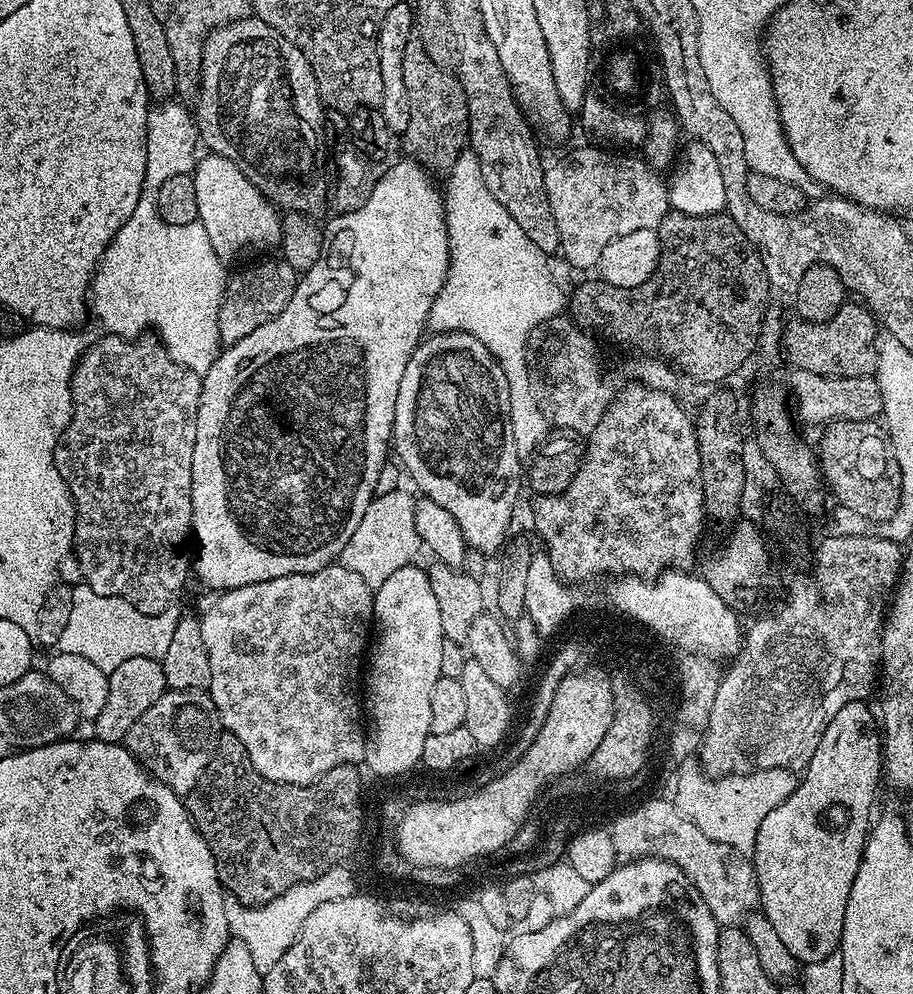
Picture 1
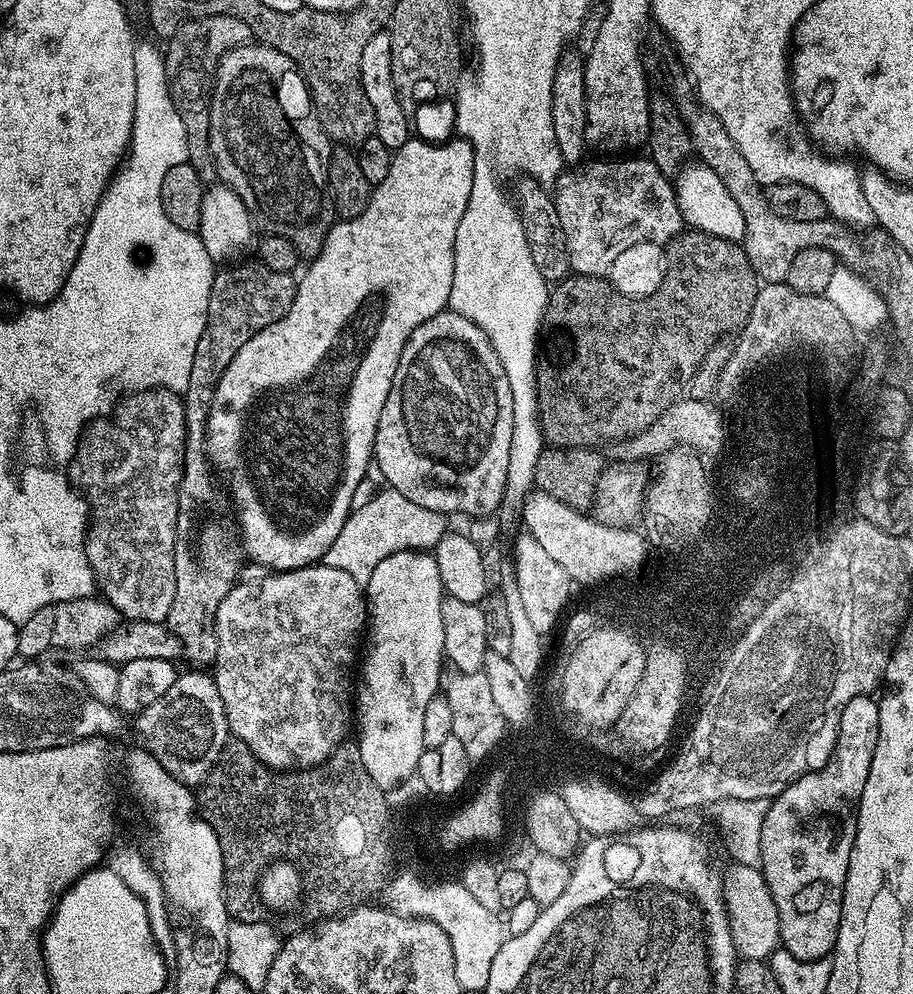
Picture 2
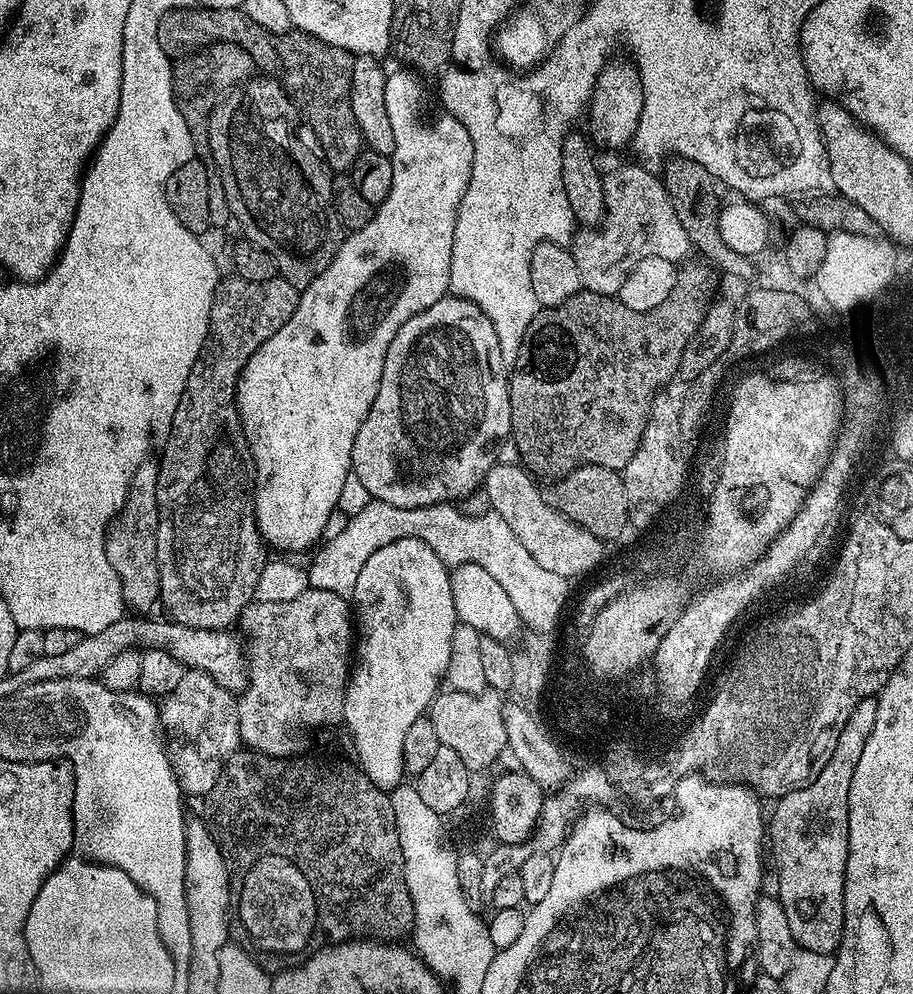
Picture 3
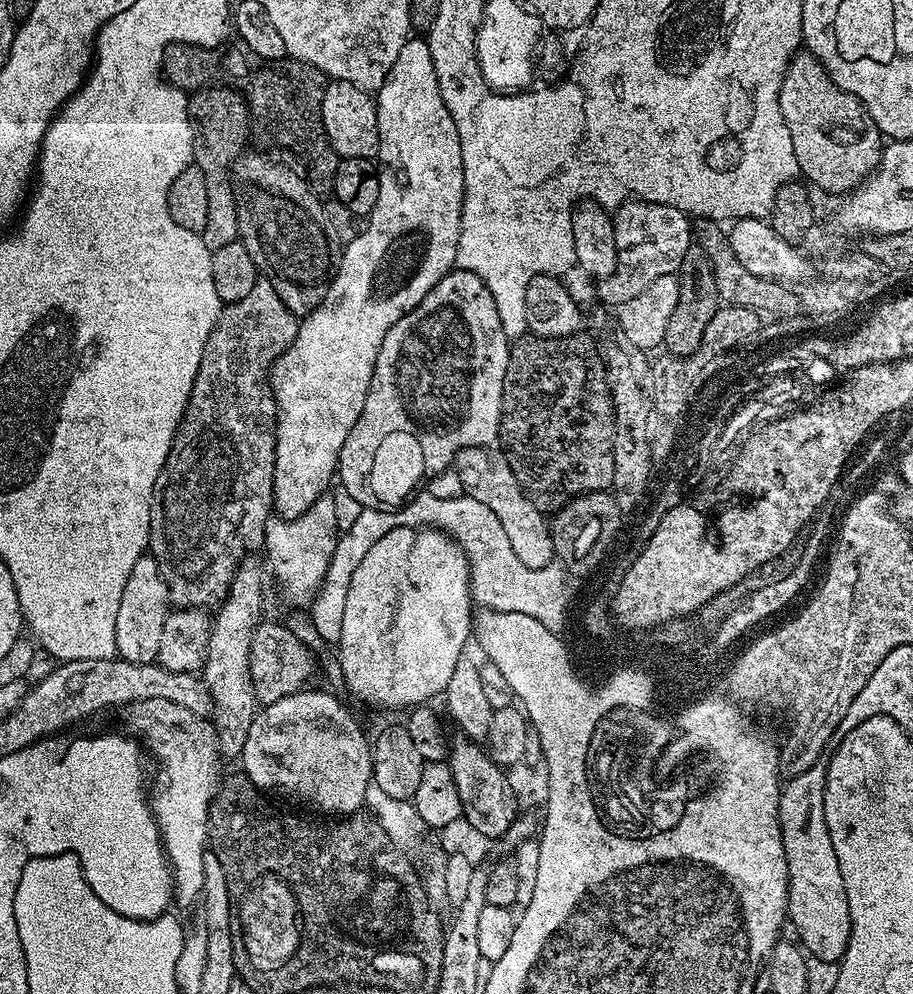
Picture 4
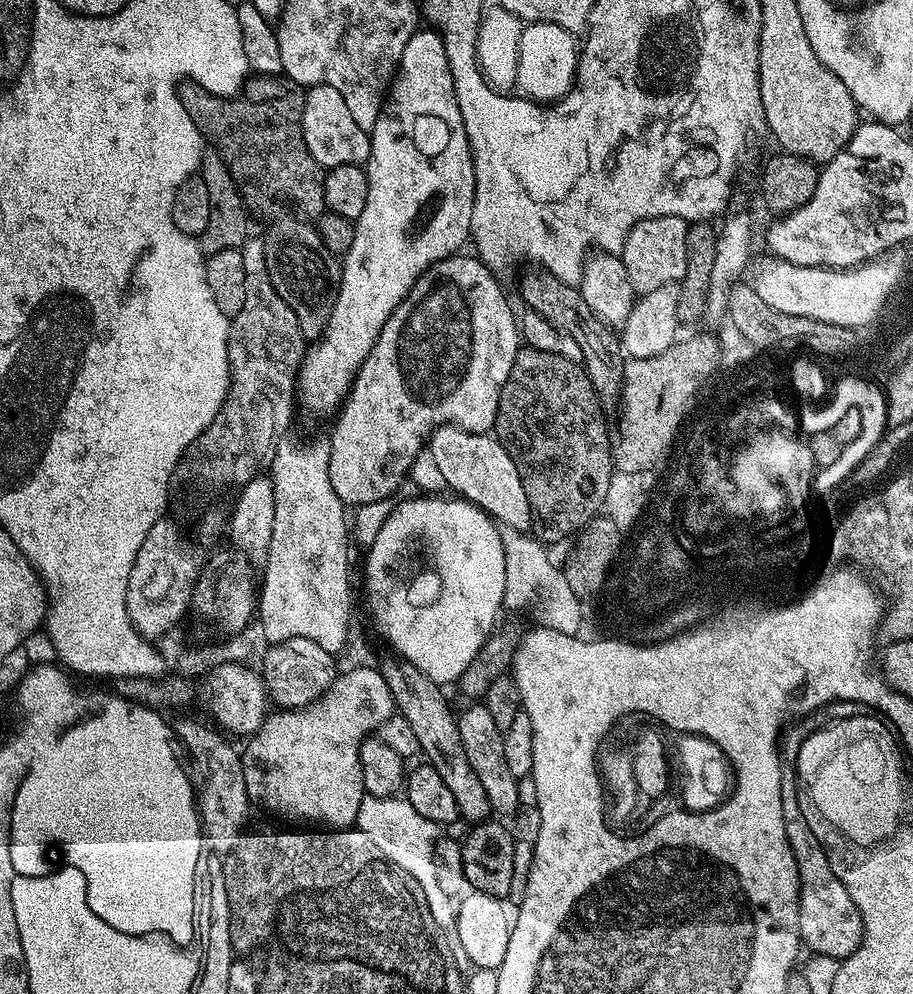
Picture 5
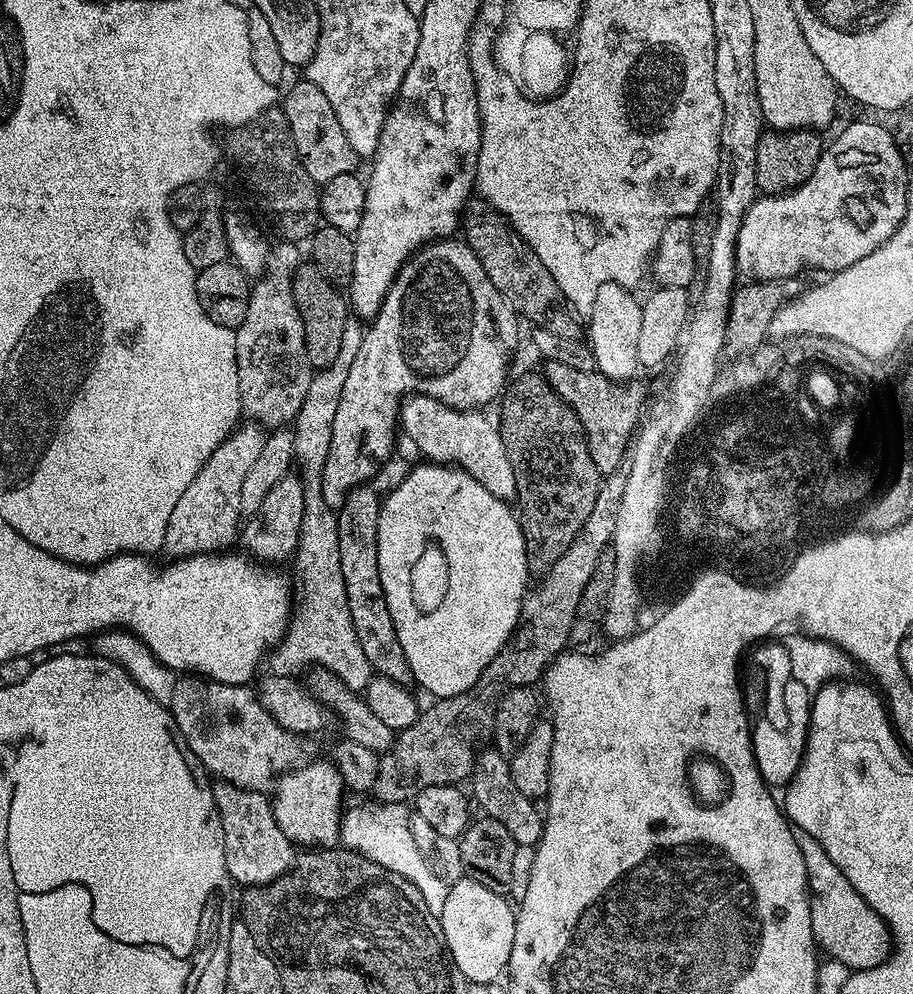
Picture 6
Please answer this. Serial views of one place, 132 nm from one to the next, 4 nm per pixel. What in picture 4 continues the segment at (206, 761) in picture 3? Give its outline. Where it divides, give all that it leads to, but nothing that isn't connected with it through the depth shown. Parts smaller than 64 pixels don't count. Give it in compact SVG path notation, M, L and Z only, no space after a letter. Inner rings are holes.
M249 562L241 563L232 579L228 597L215 613L212 637L206 650L202 669L204 685L212 695L214 727L220 738L220 750L225 757L239 757L246 742L252 720L258 711L258 701L250 678L250 646L254 630L262 623L260 611L264 608L264 588L260 585L260 572Z

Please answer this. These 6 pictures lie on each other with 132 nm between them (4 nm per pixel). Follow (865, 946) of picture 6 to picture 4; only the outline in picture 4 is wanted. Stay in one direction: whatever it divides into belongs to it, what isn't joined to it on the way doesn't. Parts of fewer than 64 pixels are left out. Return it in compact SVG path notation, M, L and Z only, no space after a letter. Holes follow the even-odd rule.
M823 767L807 768L802 774L791 777L780 790L780 833L786 850L788 867L788 915L787 919L796 927L799 943L806 949L809 957L839 962L846 954L850 942L852 923L850 906L846 902L846 886L842 886L842 870L838 870L838 854L834 854L834 842L830 842L830 830L826 830L824 813Z

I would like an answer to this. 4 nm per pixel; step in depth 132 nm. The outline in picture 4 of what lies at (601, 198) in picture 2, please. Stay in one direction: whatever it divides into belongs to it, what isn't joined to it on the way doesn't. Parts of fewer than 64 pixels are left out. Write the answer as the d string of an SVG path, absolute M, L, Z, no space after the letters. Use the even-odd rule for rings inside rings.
M635 198L625 200L615 209L614 223L616 249L620 255L620 264L628 264L628 276L604 278L599 284L601 298L608 304L619 306L634 298L634 294L642 294L642 290L646 290L650 282L678 272L687 248L694 243L694 224L686 213L674 206Z

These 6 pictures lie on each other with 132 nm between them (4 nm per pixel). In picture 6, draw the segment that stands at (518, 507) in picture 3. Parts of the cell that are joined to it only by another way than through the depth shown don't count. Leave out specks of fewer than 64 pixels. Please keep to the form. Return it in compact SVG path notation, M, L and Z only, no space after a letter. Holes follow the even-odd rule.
M409 394L400 402L399 427L408 440L433 463L452 463L471 474L500 500L511 501L516 497L516 479L509 456L505 452L499 427L477 409L458 409L441 400Z

